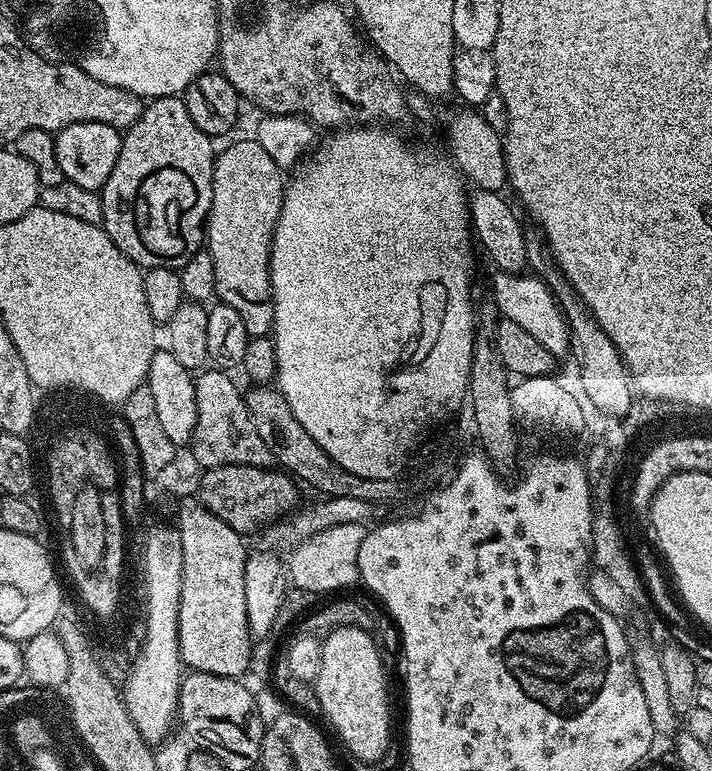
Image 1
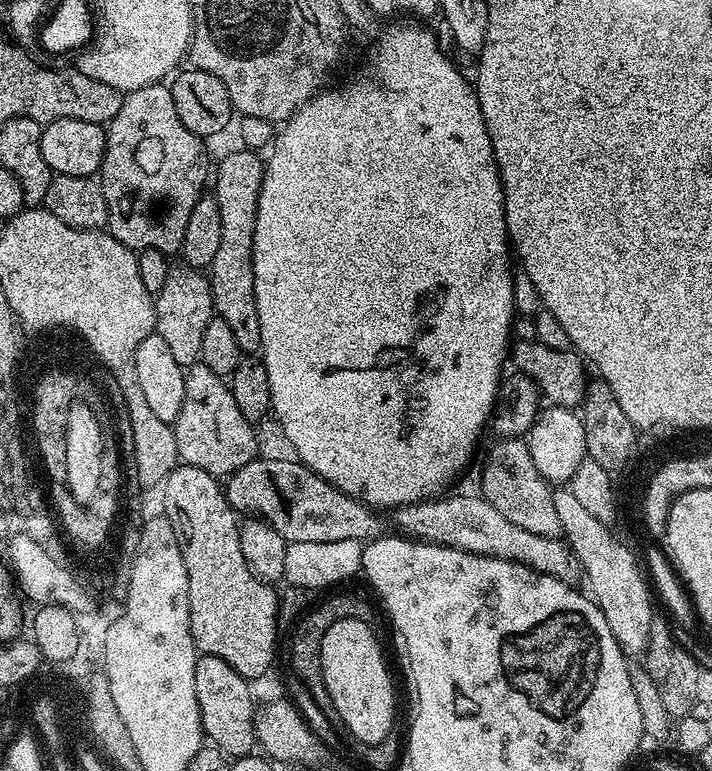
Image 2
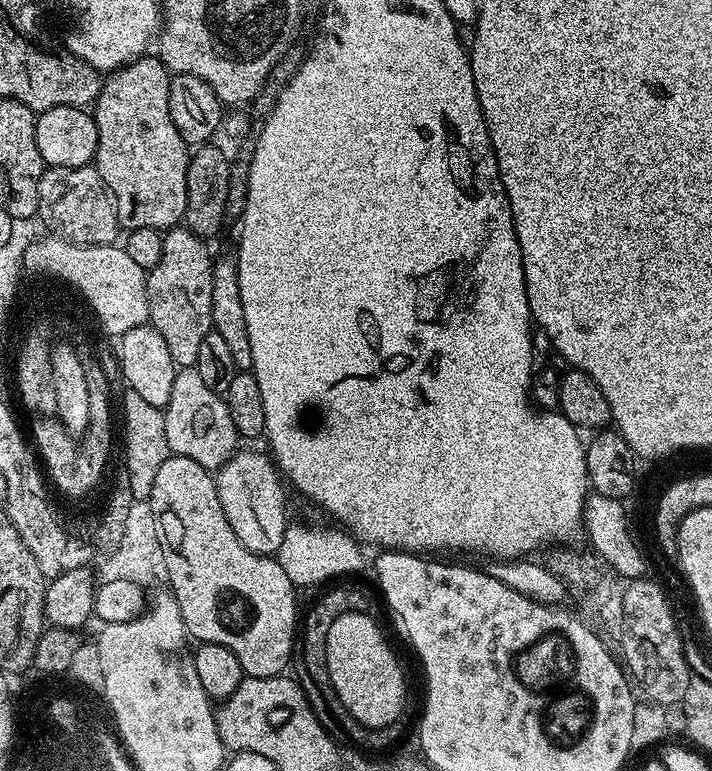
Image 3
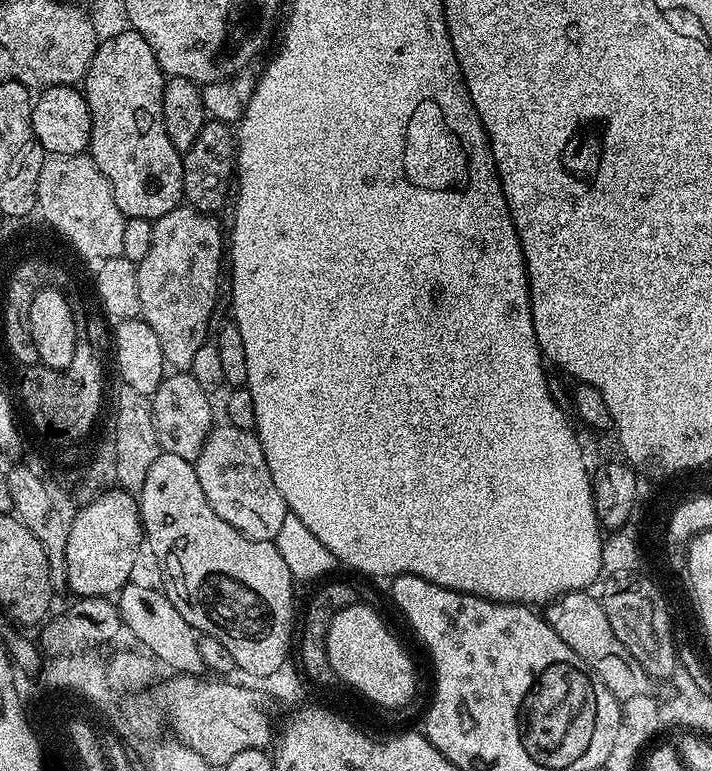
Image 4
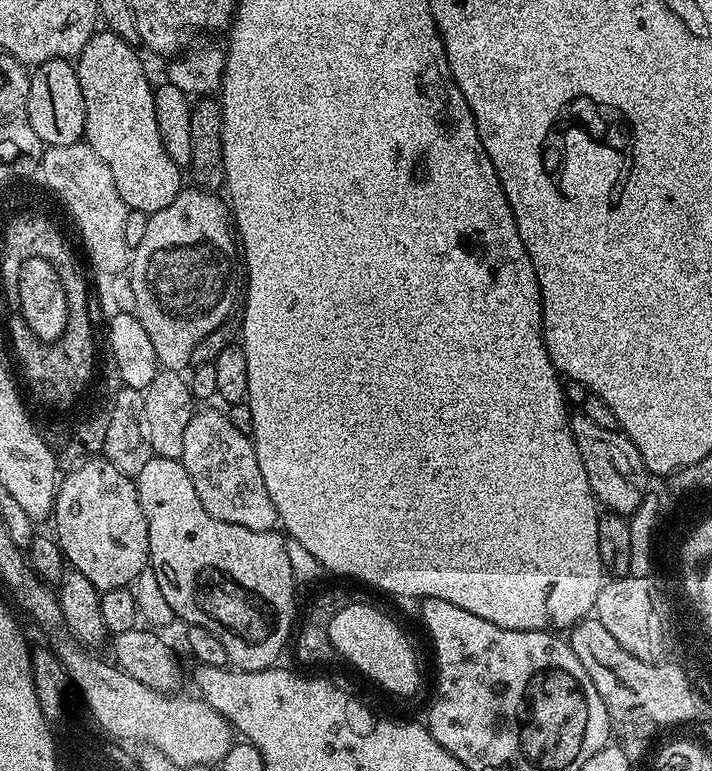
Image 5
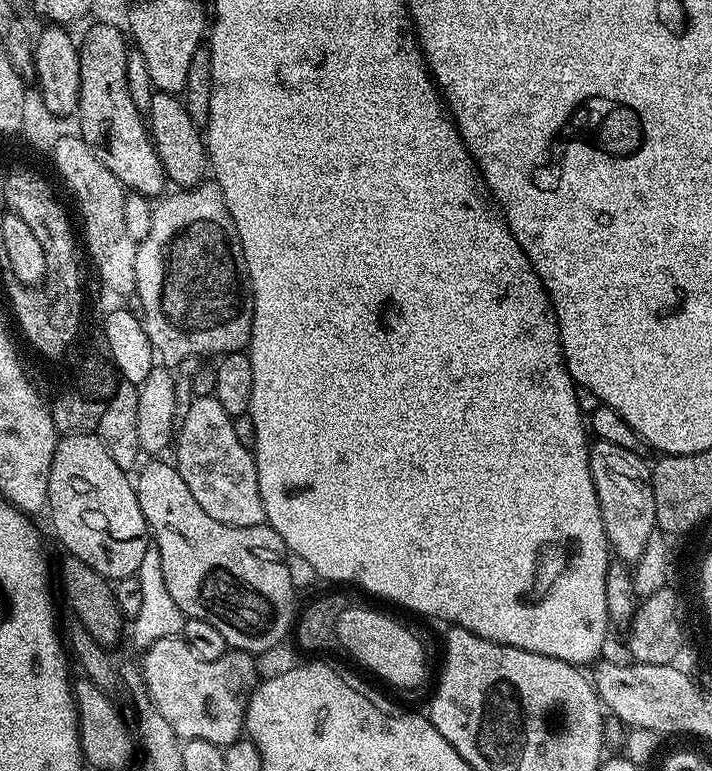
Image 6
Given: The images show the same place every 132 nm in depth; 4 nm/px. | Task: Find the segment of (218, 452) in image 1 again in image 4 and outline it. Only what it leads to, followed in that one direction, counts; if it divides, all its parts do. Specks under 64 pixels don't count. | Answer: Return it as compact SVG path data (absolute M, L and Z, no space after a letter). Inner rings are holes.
M176 370L165 375L158 390L150 399L154 414L154 430L158 434L160 451L178 454L178 458L195 462L214 427L212 404L208 401L211 400L210 393L202 390L202 386L198 386L191 371Z

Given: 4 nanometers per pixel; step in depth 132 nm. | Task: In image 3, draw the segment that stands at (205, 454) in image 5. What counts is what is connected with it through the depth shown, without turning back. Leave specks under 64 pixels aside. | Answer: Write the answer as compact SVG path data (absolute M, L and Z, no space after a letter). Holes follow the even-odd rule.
M237 450L218 469L214 479L220 508L226 514L226 522L230 522L230 530L238 534L238 542L242 542L246 550L260 556L272 556L282 545L283 534L289 528L290 519L288 504L284 501L285 481L275 463L265 453L264 456L260 452Z

